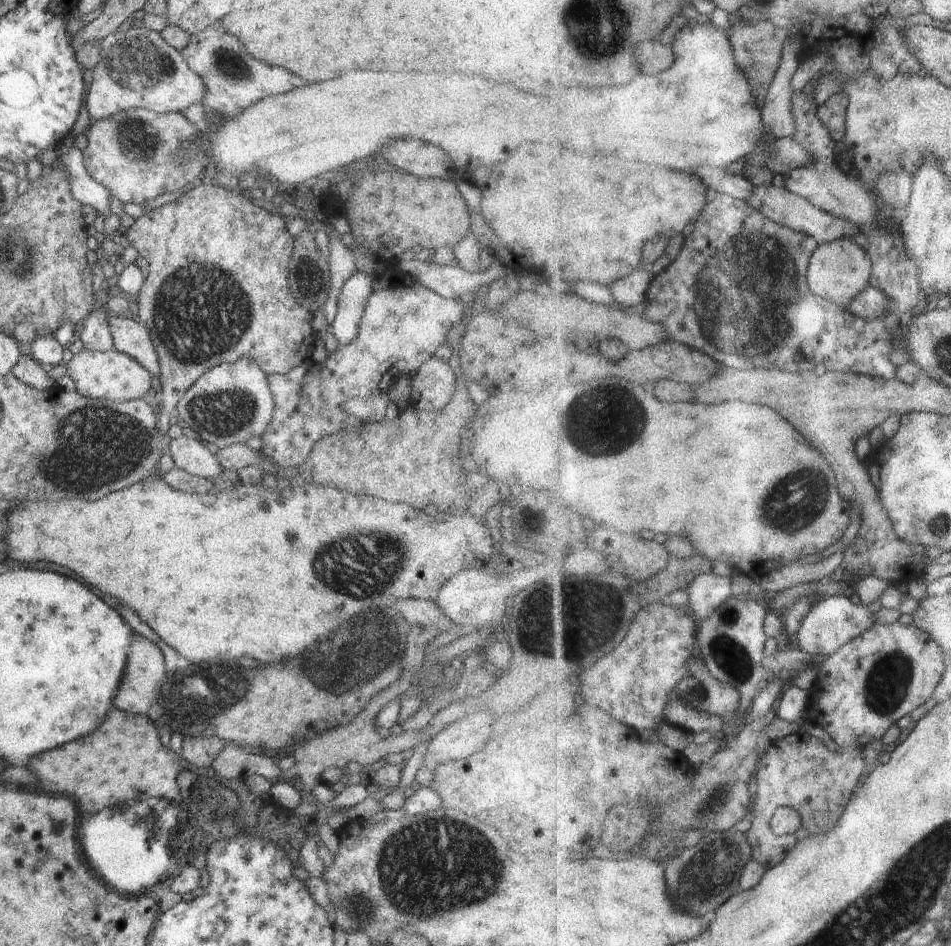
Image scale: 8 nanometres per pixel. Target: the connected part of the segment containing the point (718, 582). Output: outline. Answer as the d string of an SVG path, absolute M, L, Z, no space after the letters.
M702 573L687 591L689 609L700 623L711 617L732 596L732 577Z

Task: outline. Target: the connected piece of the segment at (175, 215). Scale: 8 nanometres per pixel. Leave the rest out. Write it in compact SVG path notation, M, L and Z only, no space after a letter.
M211 182L210 186L190 186L170 204L134 220L133 226L125 232L129 244L150 266L135 299L138 318L150 332L158 357L162 386L158 422L162 432L168 432L168 426L171 426L169 419L177 417L176 405L183 394L212 366L234 362L238 358L250 358L265 375L283 375L304 362L308 349L318 340L310 326L312 316L294 302L288 290L286 268L292 256L294 240L287 232L286 220L238 194L242 192L230 192Z

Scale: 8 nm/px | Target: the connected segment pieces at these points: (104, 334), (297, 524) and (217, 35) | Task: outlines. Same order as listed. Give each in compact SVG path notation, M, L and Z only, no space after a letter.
M99 293L94 304L93 314L86 324L79 326L79 340L83 348L89 351L111 351L115 348L113 336L107 325L105 294Z
M158 476L148 478L146 481L132 484L120 492L112 492L102 500L86 502L82 498L76 500L48 501L22 501L14 505L5 514L5 525L7 528L3 541L7 546L7 563L14 566L16 560L22 564L30 562L54 562L64 568L70 568L74 574L84 578L90 586L98 588L102 594L116 598L122 606L134 610L144 624L148 624L170 648L173 648L188 658L191 663L202 664L202 662L214 662L218 660L232 660L250 656L254 660L260 660L264 664L276 664L284 662L288 658L294 658L302 654L308 646L324 638L328 632L332 632L342 622L350 620L352 616L374 608L374 606L395 606L396 599L422 599L425 601L435 600L438 591L454 575L459 572L480 568L492 559L492 542L489 527L485 522L474 515L461 514L451 515L438 513L434 517L426 514L423 509L411 508L406 503L392 503L390 501L371 497L370 495L355 495L346 491L338 490L336 487L313 484L312 482L299 481L297 484L285 485L292 489L292 494L287 490L278 491L266 488L264 493L243 494L238 498L232 492L226 492L225 484L218 484L207 493L185 493L168 486L163 478Z
M219 21L210 23L208 28L193 34L181 53L187 65L198 74L207 88L200 104L210 113L216 112L220 116L236 116L240 110L254 104L256 100L290 92L294 88L308 84L284 68L266 66L264 62L252 58L234 36L224 32Z

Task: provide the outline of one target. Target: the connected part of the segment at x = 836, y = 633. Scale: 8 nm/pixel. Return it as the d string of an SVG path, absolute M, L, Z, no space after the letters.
M834 595L814 604L809 616L802 623L798 634L799 644L805 652L812 656L828 656L836 654L844 645L861 637L876 623L876 616L868 607L849 596Z

